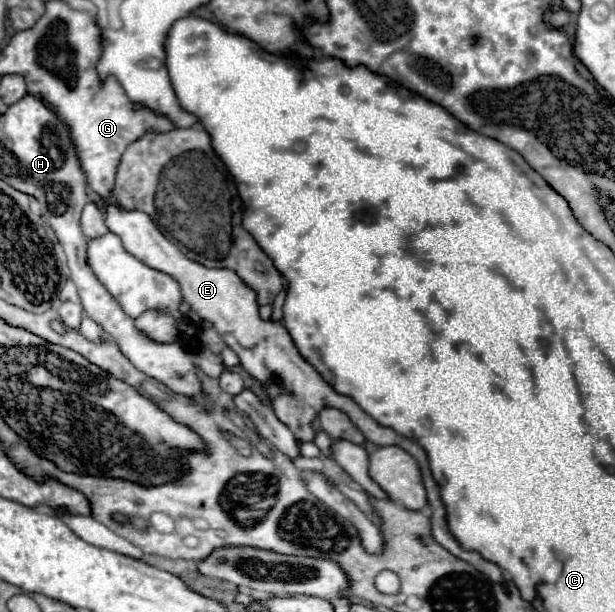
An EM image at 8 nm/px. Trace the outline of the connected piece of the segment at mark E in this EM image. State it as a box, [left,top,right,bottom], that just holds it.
[105,203,505,583]

